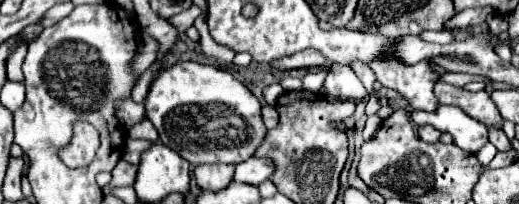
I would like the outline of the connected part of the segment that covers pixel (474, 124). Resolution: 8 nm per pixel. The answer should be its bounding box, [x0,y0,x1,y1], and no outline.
[410,106,488,154]

